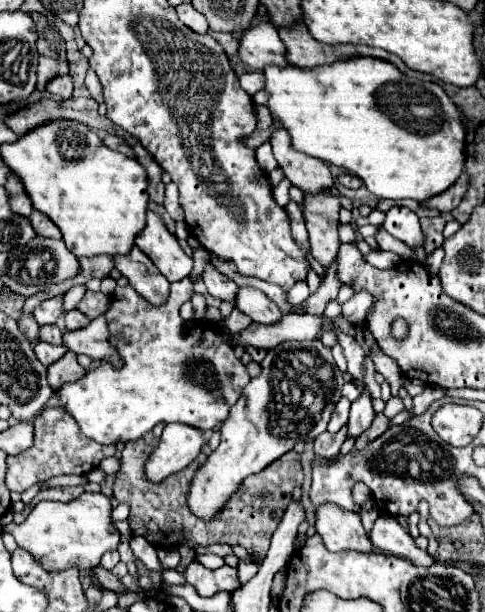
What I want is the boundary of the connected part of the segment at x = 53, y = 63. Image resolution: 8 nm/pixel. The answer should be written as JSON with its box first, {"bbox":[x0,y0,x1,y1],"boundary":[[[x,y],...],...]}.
{"bbox":[38,56,68,90],"boundary":[[[40,56],[38,60],[38,90],[44,90],[46,80],[50,80],[52,76],[58,74],[66,74],[68,72],[68,62],[62,58],[48,58],[48,56]]]}

